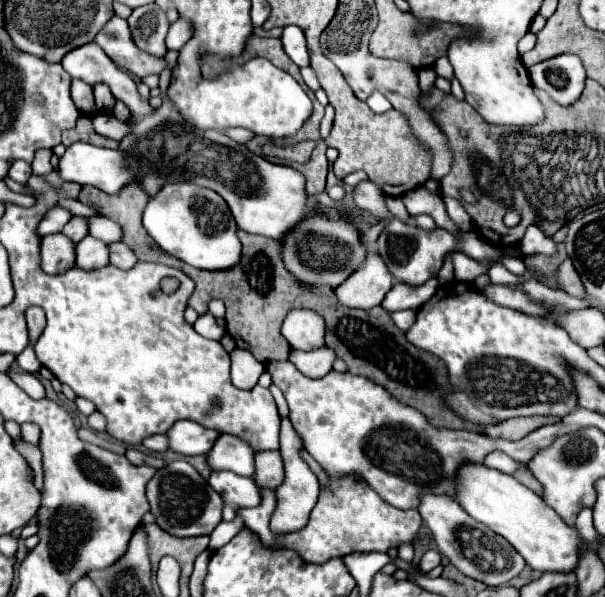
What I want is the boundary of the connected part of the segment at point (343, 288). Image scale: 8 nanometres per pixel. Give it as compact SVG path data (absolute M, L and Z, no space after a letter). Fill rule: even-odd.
M369 251L363 267L355 271L345 283L335 289L337 301L353 309L377 307L385 293L393 287L393 277L389 275L383 259L377 251Z

